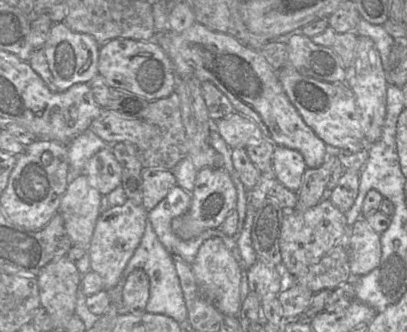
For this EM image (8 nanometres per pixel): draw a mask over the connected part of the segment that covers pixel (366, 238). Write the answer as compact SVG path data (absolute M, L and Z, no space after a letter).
M359 218L349 228L349 264L352 277L361 277L375 269L381 259L380 234L374 231L365 219Z

